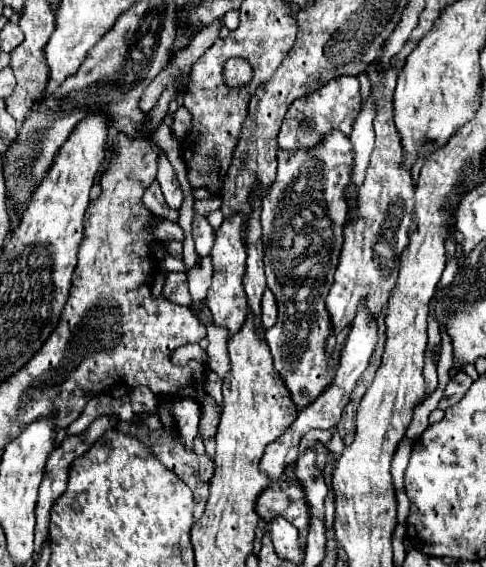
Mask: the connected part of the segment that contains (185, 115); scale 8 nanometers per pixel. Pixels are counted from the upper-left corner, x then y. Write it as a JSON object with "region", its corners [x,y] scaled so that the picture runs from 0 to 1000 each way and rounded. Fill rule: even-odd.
{"region":[[[366,189],[362,196],[362,206],[358,206],[358,220],[354,220],[354,238],[358,245],[374,245],[374,238],[387,238],[391,231],[391,199],[379,192],[379,189]]]}

